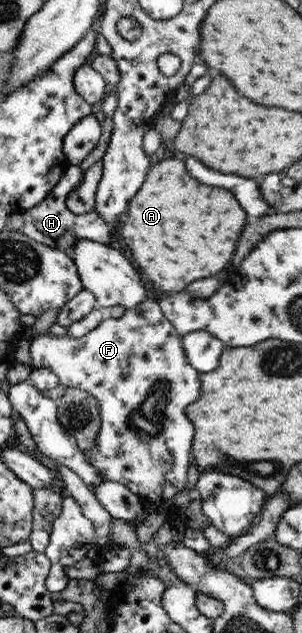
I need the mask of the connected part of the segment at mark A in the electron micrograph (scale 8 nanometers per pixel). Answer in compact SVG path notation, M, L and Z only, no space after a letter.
M169 157L149 169L145 184L139 188L133 200L129 201L127 222L121 228L121 236L125 238L131 254L135 256L141 274L145 274L147 280L155 284L153 288L169 294L183 291L193 280L209 278L221 272L233 258L245 222L245 212L241 210L241 206L229 190L199 184L185 170L183 160Z

